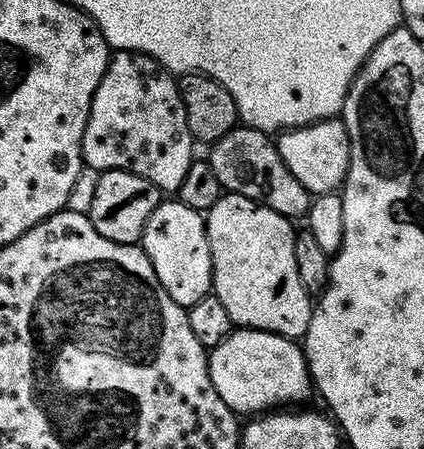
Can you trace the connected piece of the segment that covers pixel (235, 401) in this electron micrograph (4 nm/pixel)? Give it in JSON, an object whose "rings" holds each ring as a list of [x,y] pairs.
{"rings":[[[239,327],[231,331],[224,342],[209,349],[210,377],[216,394],[236,414],[265,414],[283,406],[298,406],[301,400],[312,396],[310,367],[306,365],[306,353],[298,348],[289,336],[275,332],[261,332],[258,328]]]}

